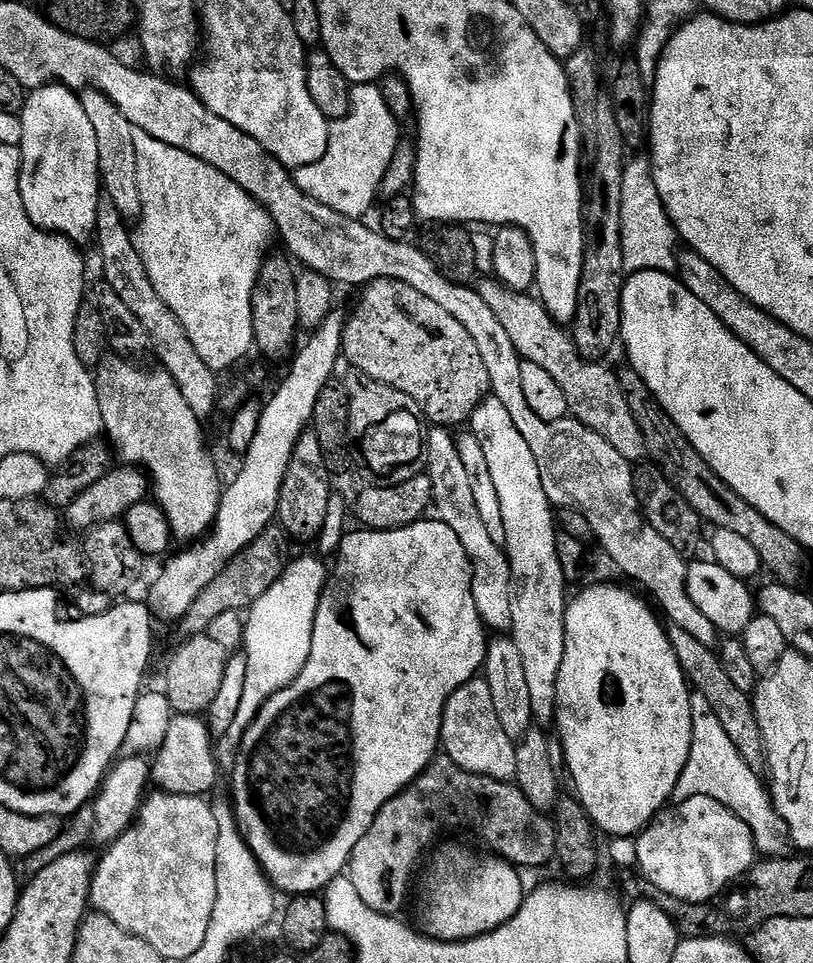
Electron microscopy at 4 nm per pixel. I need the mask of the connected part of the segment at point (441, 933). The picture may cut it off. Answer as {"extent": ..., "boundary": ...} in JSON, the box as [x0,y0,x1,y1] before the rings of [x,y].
{"extent":[419,844,526,940],"boundary":[[[448,844],[433,854],[432,865],[421,880],[419,877],[420,920],[424,923],[423,931],[432,939],[473,940],[502,927],[518,914],[526,887],[520,881],[517,865],[495,854],[480,852],[471,852],[460,844]]]}

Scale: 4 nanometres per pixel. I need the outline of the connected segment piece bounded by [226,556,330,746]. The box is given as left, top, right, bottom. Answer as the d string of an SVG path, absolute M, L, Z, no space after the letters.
M304 556L293 564L291 561L278 582L274 582L274 586L270 586L270 590L266 590L266 594L262 594L262 598L258 598L258 602L247 609L242 648L242 652L248 656L246 684L238 714L226 737L227 743L232 743L232 746L239 745L245 730L250 722L254 722L264 703L278 694L278 690L290 686L298 674L302 674L302 666L306 666L306 658L310 658L314 618L329 575L329 569L324 569L323 562L312 556Z

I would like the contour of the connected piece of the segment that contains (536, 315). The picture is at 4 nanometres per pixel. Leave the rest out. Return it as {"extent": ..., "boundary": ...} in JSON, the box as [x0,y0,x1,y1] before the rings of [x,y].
{"extent":[475,278,648,462],"boundary":[[[495,278],[481,279],[475,289],[490,306],[494,318],[505,328],[510,342],[514,342],[514,350],[518,350],[521,361],[529,360],[534,366],[542,366],[558,386],[562,386],[562,394],[566,394],[566,402],[571,419],[586,425],[594,434],[606,438],[622,458],[629,462],[640,462],[648,456],[646,438],[642,438],[642,430],[638,430],[638,422],[634,422],[634,414],[630,414],[630,402],[626,402],[626,394],[620,385],[619,375],[607,368],[607,363],[586,360],[576,349],[569,329],[552,319],[546,306],[535,295],[528,292],[510,290]]]}

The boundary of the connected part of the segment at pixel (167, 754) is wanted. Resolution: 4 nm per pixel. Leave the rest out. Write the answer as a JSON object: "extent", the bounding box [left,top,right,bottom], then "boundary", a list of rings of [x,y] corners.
{"extent":[150,715,216,797],"boundary":[[[173,715],[168,722],[168,729],[164,735],[164,741],[155,749],[154,757],[150,764],[150,776],[157,789],[183,796],[207,797],[208,791],[216,784],[216,752],[212,749],[214,739],[208,728],[207,719],[200,716]]]}

